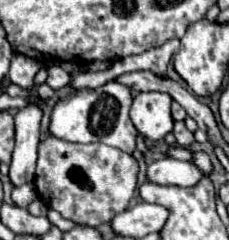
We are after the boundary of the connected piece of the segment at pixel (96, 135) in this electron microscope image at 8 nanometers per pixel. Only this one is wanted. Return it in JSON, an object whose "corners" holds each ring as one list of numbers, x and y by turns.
{"corners":[[117,80,107,82,99,90,71,92,71,94,59,98,57,104,53,106,49,132,51,132,51,136,61,138,65,142,85,142,85,144,103,142,107,146,115,146,115,148,131,154,135,150,135,136,137,136,137,130,129,118,131,102,133,102,131,90]]}

